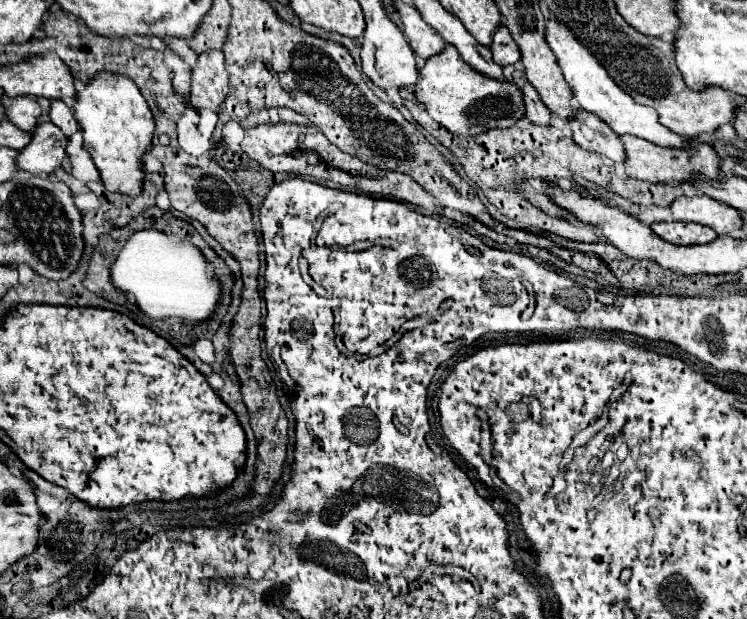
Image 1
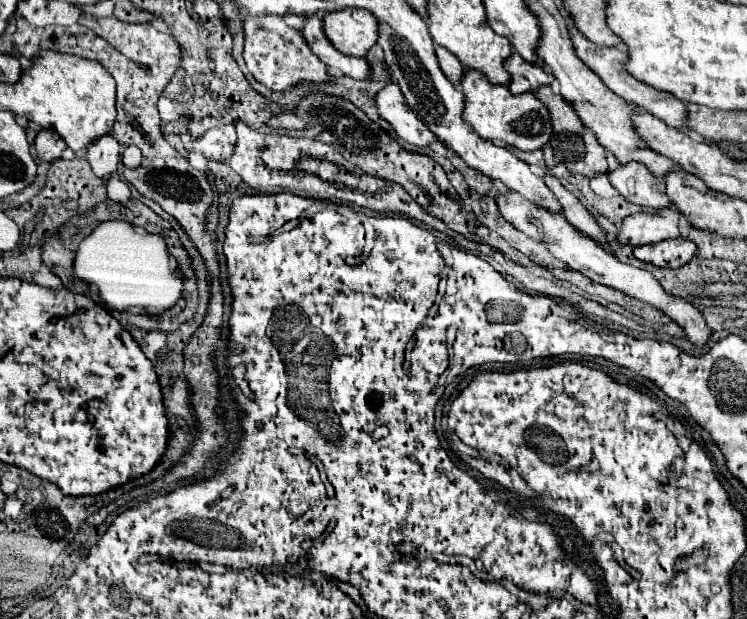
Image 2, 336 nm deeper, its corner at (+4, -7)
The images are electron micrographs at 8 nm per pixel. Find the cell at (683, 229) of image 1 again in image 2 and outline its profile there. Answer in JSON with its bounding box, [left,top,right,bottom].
[633,237,697,267]

